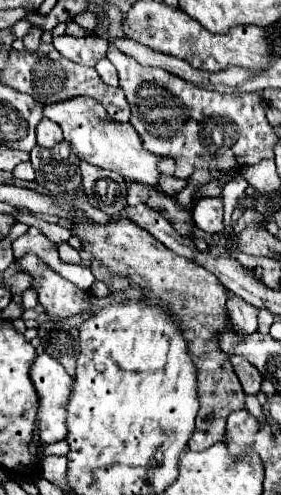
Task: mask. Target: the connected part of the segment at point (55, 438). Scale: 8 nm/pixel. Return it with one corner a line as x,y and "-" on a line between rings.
40,354
32,368
30,378
40,398
38,430
44,444
54,444
66,438
66,402
72,392
74,378
64,366
48,354

